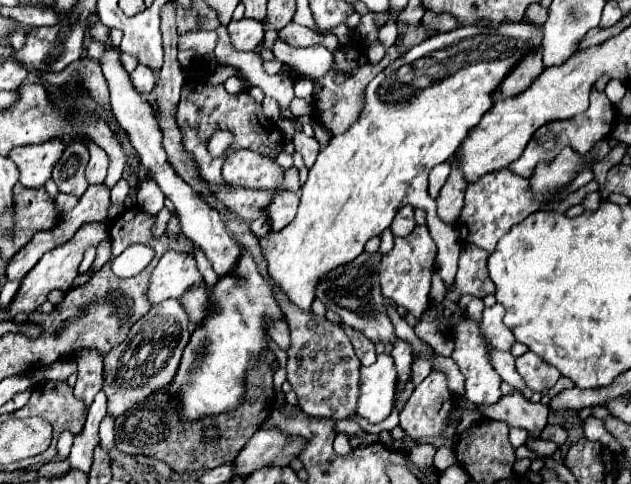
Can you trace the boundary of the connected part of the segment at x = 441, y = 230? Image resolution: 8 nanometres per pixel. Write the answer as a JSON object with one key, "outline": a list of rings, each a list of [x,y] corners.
{"outline":[[[506,22],[496,26],[458,26],[450,32],[436,34],[418,46],[410,48],[404,58],[394,60],[384,68],[364,90],[364,106],[358,120],[338,136],[332,136],[328,146],[318,154],[314,168],[308,174],[306,184],[300,188],[300,206],[298,214],[282,232],[270,232],[266,238],[260,238],[264,248],[264,258],[268,262],[270,278],[288,294],[288,298],[302,310],[310,310],[314,300],[316,282],[336,266],[342,266],[364,252],[364,244],[386,230],[396,212],[410,204],[414,208],[424,208],[430,218],[432,238],[438,246],[436,272],[446,284],[446,292],[452,290],[458,254],[460,254],[460,236],[452,226],[444,224],[436,214],[436,202],[428,194],[428,174],[436,164],[446,162],[454,156],[462,138],[468,130],[474,128],[484,112],[492,106],[492,94],[498,90],[500,82],[526,58],[526,54],[542,48],[542,26],[530,22]]]}

